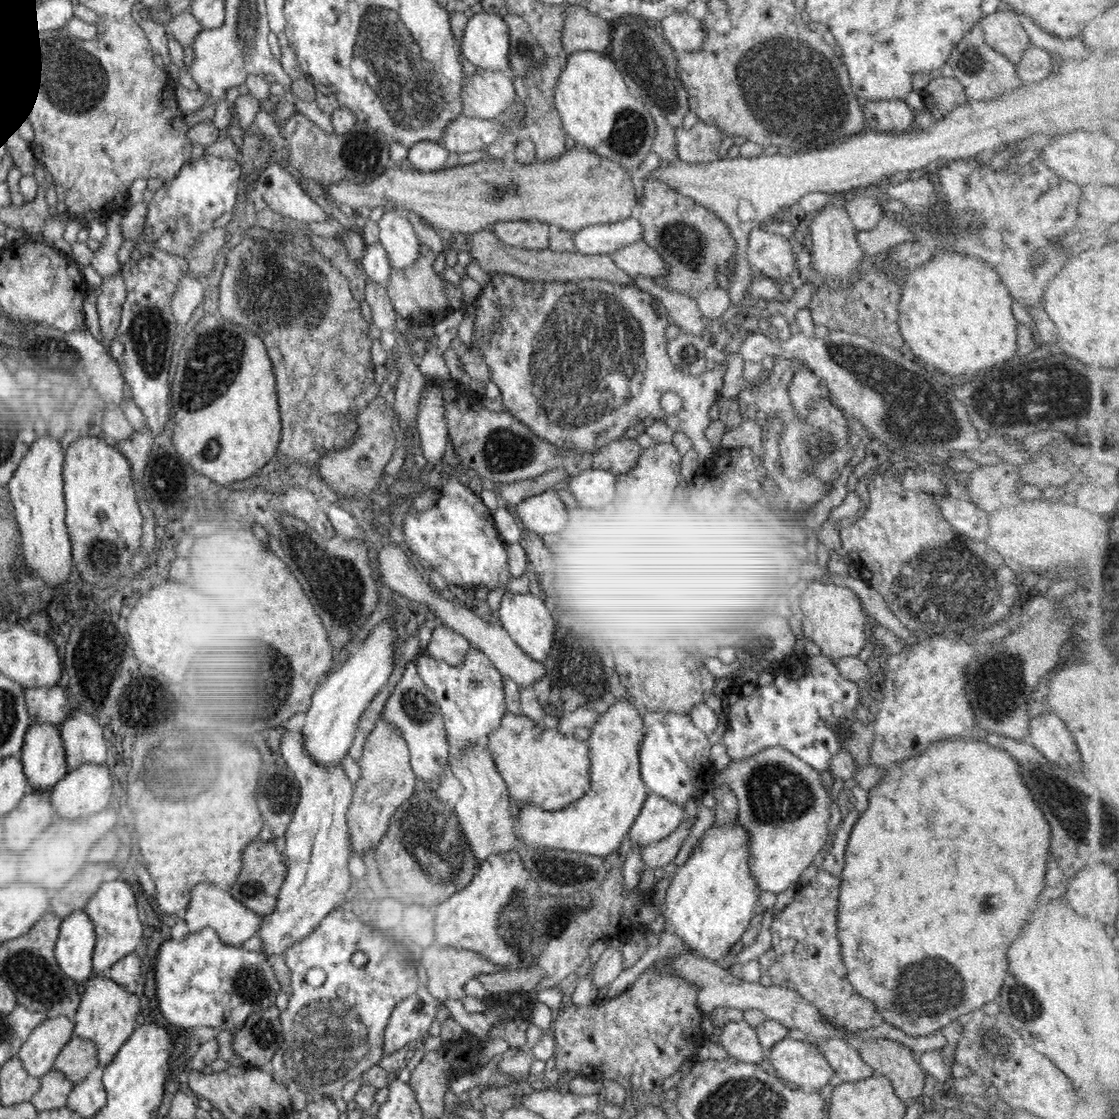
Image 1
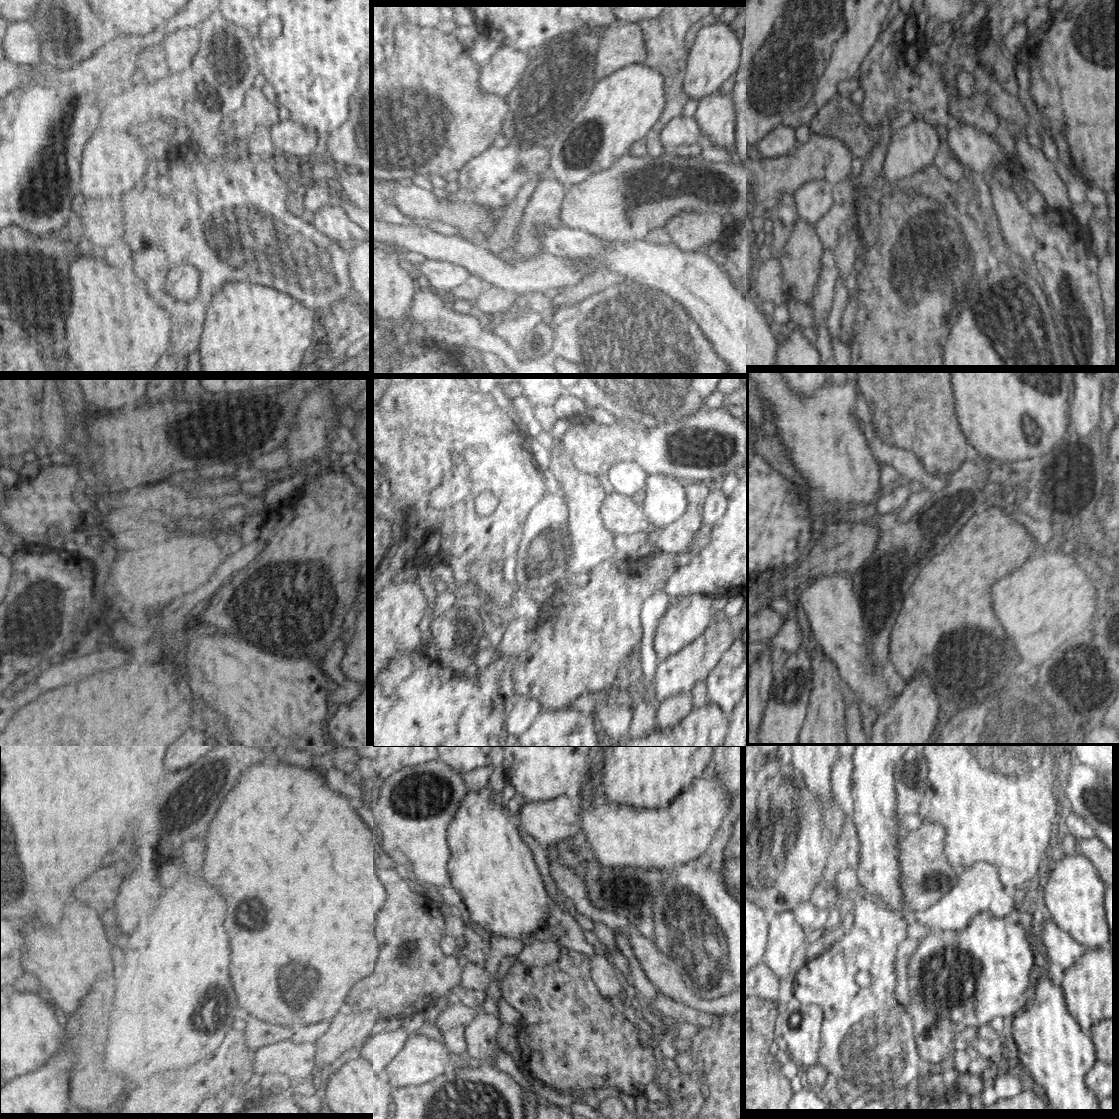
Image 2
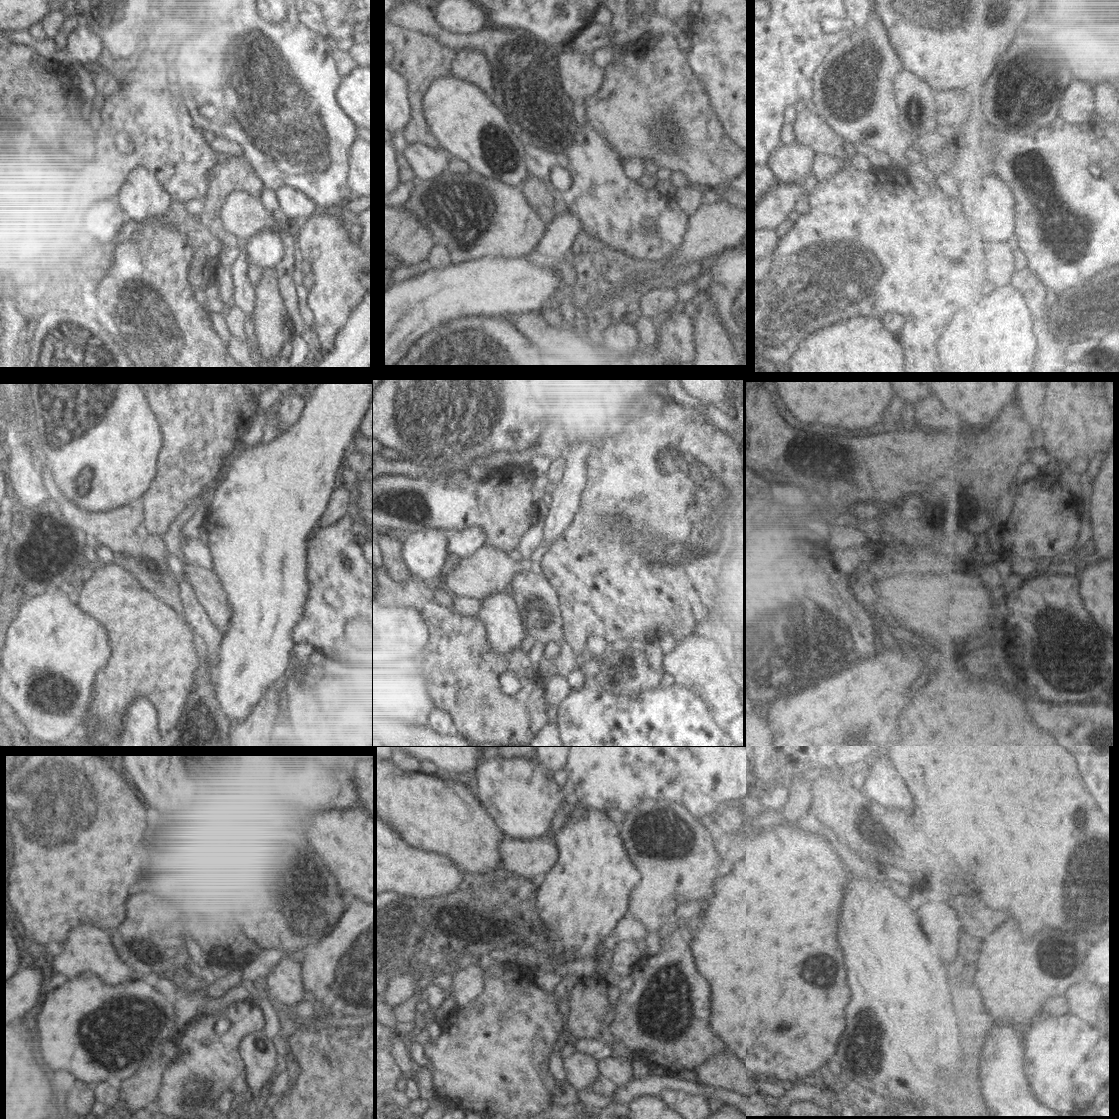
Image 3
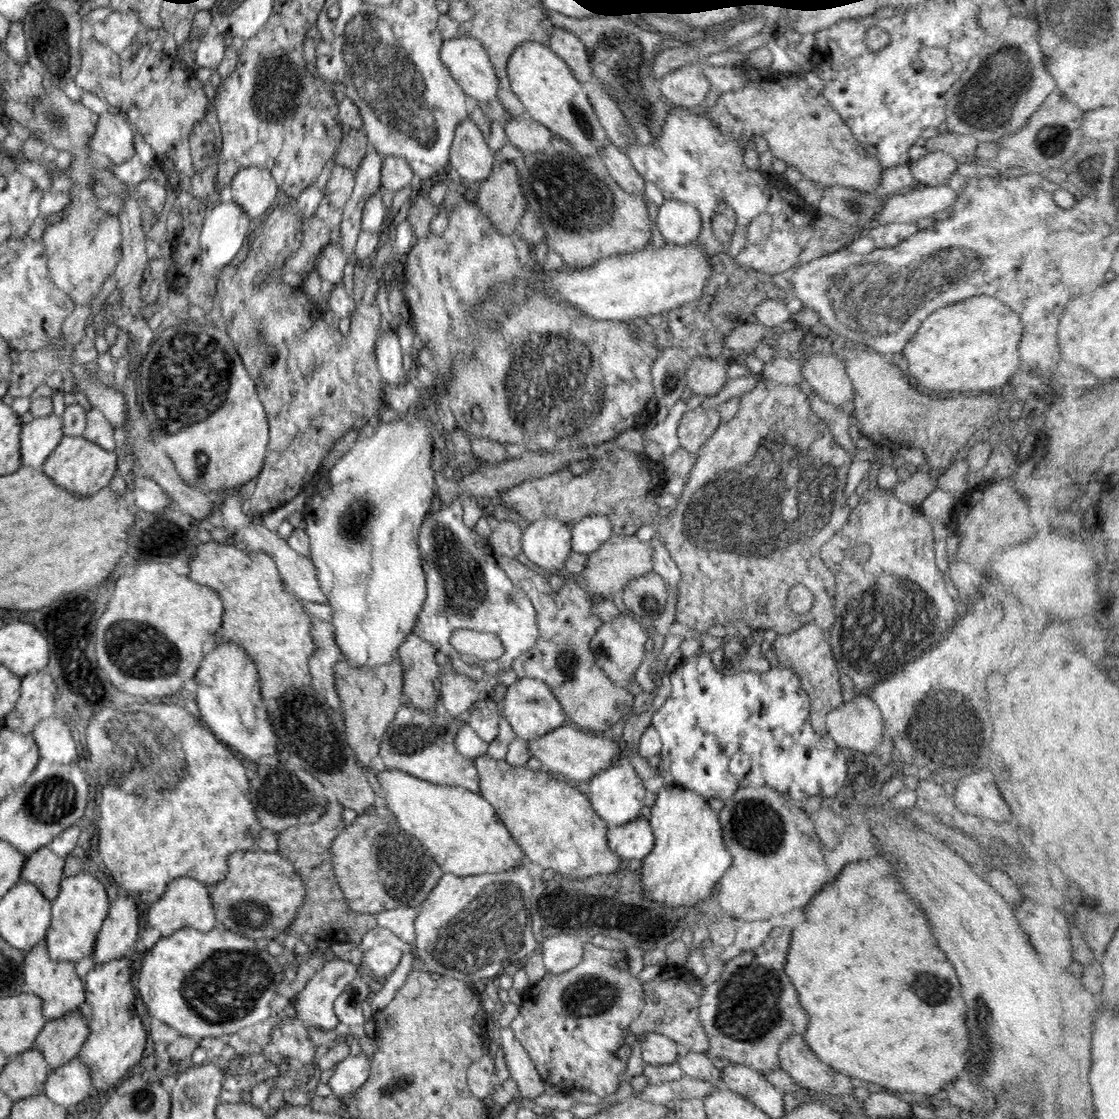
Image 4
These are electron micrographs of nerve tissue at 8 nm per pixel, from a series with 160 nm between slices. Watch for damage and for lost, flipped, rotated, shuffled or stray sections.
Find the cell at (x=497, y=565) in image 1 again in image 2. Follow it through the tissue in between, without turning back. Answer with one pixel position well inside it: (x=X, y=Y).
(x=763, y=529)

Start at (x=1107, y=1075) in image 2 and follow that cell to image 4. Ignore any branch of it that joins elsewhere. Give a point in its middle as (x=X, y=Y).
(x=68, y=1087)

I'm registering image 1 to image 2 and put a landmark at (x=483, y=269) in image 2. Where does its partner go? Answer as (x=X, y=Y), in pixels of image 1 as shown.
(x=732, y=256)

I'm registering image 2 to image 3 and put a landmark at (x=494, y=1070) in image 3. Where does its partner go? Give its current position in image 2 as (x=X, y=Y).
(x=575, y=1040)

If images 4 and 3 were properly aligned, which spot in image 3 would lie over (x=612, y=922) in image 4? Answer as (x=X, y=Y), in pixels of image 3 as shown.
(x=524, y=932)

